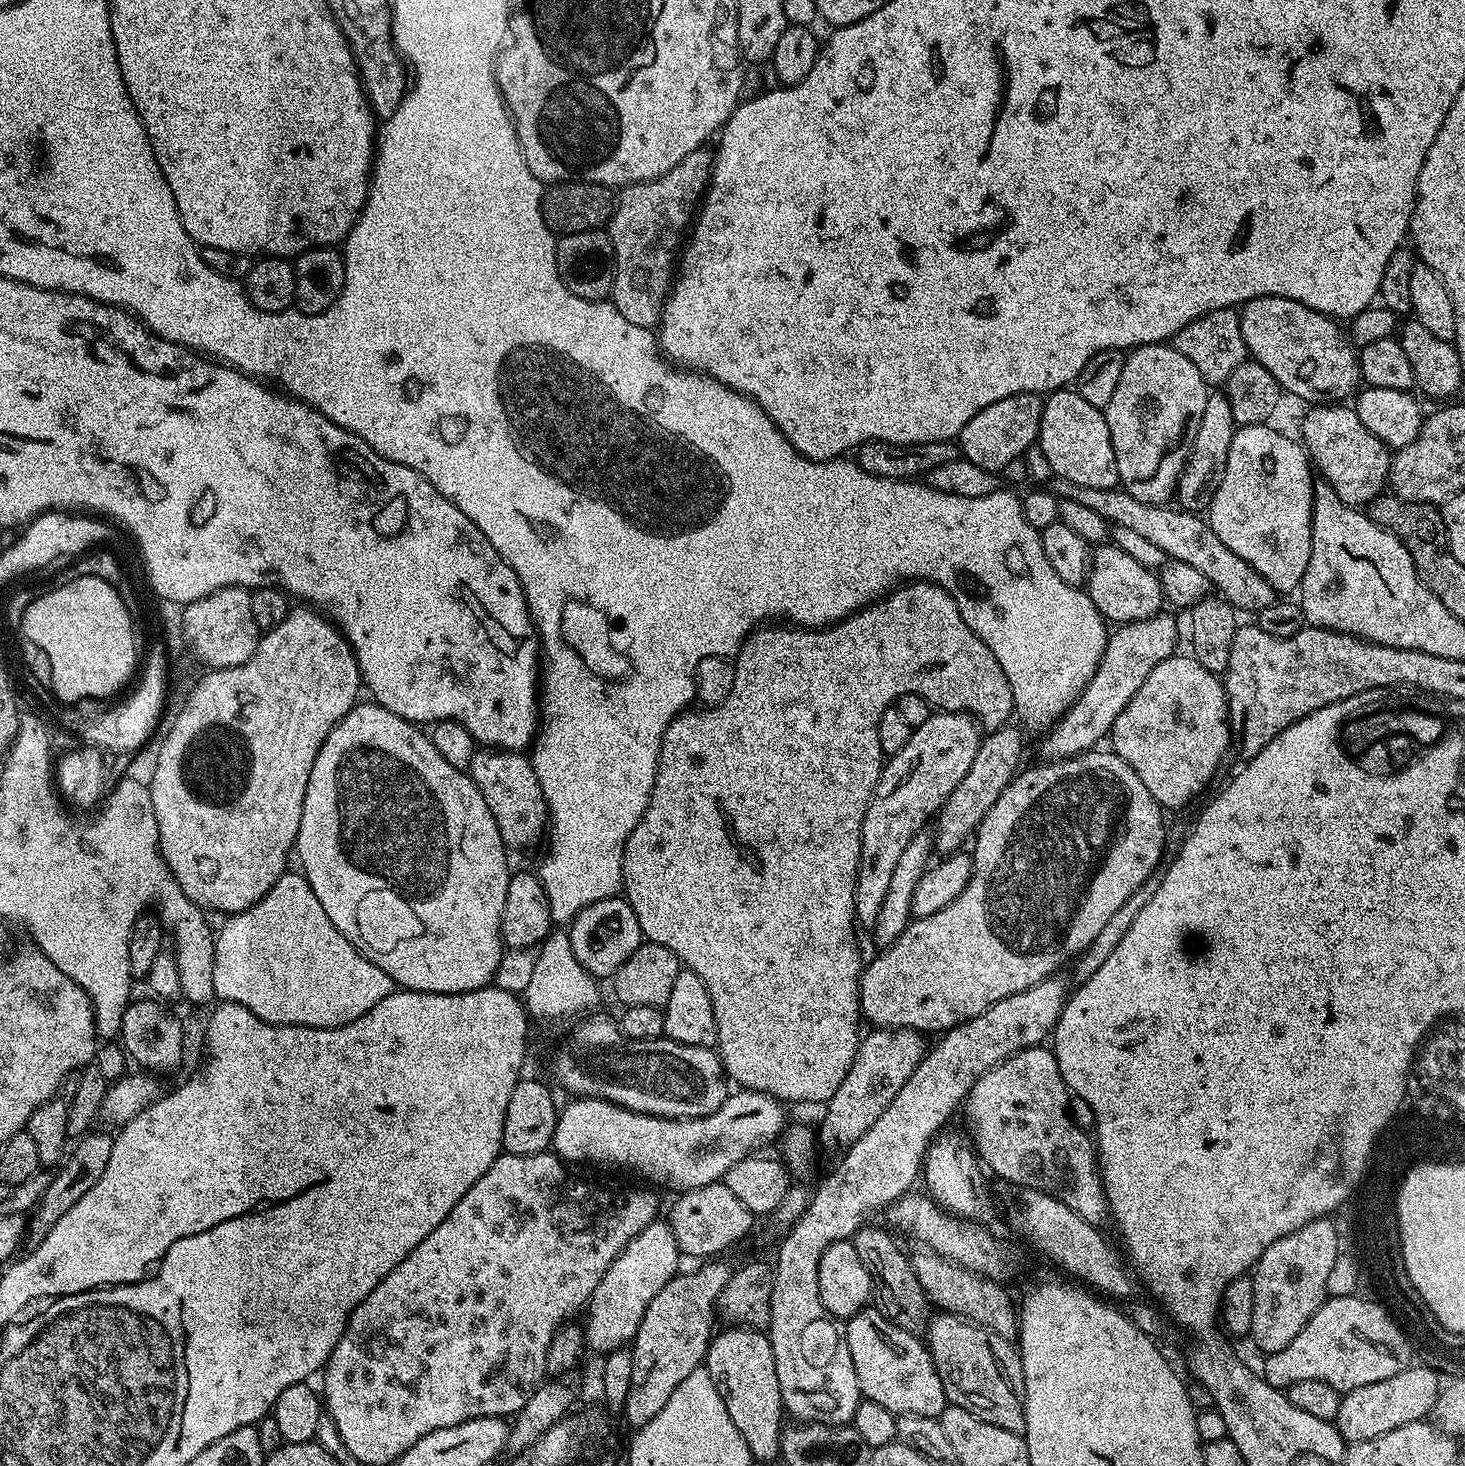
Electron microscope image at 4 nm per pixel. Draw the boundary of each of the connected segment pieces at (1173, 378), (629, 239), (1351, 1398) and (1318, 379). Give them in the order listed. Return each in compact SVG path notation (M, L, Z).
M1167 343L1141 344L1125 355L1122 378L1118 378L1118 386L1114 386L1114 398L1110 398L1106 415L1110 426L1110 442L1114 446L1114 462L1118 462L1119 487L1138 498L1138 502L1164 506L1173 499L1192 443L1198 434L1209 391L1210 385L1202 378L1202 374L1198 374L1198 366L1194 366L1189 358Z
M707 147L699 148L686 154L686 158L682 158L674 170L666 170L666 174L653 180L621 187L615 197L616 209L606 225L616 255L616 273L610 303L616 307L618 314L622 314L622 318L634 322L634 326L655 329L659 325L660 316L664 313L664 302L674 279L674 265L682 248L682 237L689 231L694 220L694 209L708 190L713 163L713 153Z
M1410 1366L1394 1378L1382 1378L1382 1382L1370 1382L1370 1386L1358 1386L1358 1390L1343 1393L1334 1421L1340 1436L1349 1445L1390 1434L1398 1426L1418 1422L1431 1417L1432 1407L1442 1387L1442 1376L1427 1366Z
M1281 296L1247 300L1239 314L1249 357L1266 366L1287 395L1289 392L1315 406L1321 402L1347 401L1347 396L1361 387L1358 348L1333 317Z

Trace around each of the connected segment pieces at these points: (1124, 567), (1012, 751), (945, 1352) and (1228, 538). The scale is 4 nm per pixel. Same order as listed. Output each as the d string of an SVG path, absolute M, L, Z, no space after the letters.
M1105 542L1093 551L1092 564L1088 567L1086 591L1105 621L1116 626L1155 616L1161 611L1160 604L1165 603L1159 575L1130 558L1126 550L1117 548L1111 542Z
M1005 726L989 731L981 739L978 754L974 754L974 763L970 765L970 770L966 770L966 778L962 778L962 782L954 786L954 794L950 794L941 806L934 820L934 848L937 853L951 854L961 851L965 847L964 843L973 839L990 806L998 802L998 794L1002 794L1013 776L1017 775L1021 767L1020 755L1024 752L1025 733L1019 727L1012 727Z
M940 1312L929 1319L926 1347L942 1378L948 1404L974 1414L1002 1430L1023 1434L1026 1430L1024 1375L1017 1345L952 1312Z
M1246 424L1236 430L1226 460L1225 477L1208 507L1208 521L1224 546L1249 562L1277 593L1290 594L1299 587L1312 553L1316 480L1303 445L1295 437L1292 439L1272 427L1270 424Z

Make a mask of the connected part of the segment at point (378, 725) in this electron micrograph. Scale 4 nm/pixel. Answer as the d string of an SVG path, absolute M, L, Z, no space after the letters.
M375 702L357 703L337 722L334 730L322 742L318 758L310 770L310 782L306 786L306 798L302 806L300 829L294 845L295 855L300 855L299 867L307 880L314 898L322 902L322 910L334 922L334 926L356 947L374 966L390 974L393 985L409 992L469 992L489 987L492 975L500 968L500 955L506 952L504 940L500 937L502 926L502 906L506 906L506 886L510 875L508 868L509 849L502 834L486 806L486 798L478 790L467 771L450 766L430 742L427 731L411 720L404 720L398 714L386 710Z

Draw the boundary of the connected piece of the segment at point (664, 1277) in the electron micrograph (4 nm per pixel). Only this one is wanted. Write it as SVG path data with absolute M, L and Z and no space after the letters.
M666 1222L647 1224L621 1250L618 1258L614 1258L610 1270L606 1270L606 1274L602 1274L602 1282L598 1282L592 1299L588 1301L586 1305L588 1317L582 1320L585 1345L591 1351L593 1348L594 1351L600 1352L599 1354L607 1354L620 1347L631 1345L632 1341L636 1339L636 1331L642 1322L642 1314L646 1314L646 1306L650 1306L650 1302L657 1296L658 1290L662 1290L662 1286L666 1286L666 1282L670 1282L673 1276L677 1275L678 1269L681 1267L681 1265L679 1266L680 1260L682 1261L682 1253L680 1247L676 1245L672 1227Z

